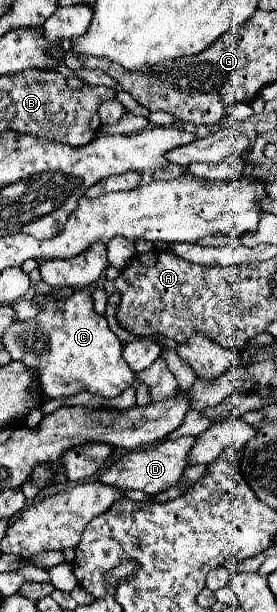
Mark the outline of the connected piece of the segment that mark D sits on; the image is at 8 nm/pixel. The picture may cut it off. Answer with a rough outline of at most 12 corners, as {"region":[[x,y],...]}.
{"region":[[194,437],[116,459],[98,481],[156,495],[188,467]]}

